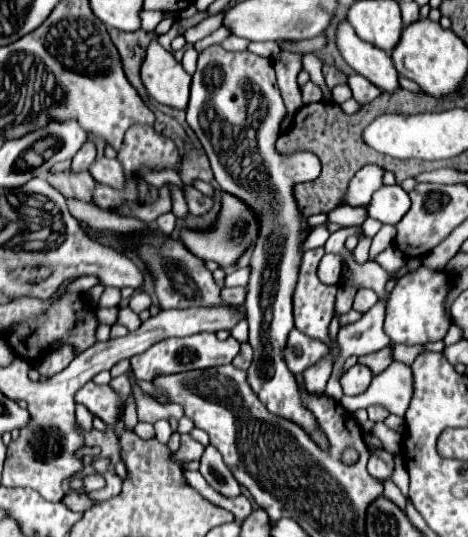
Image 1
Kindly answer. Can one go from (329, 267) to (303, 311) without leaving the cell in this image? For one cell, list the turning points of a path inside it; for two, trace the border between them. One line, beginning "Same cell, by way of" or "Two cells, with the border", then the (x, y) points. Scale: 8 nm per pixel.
Two cells, with the border (325, 253), (324, 257), (322, 258), (322, 261), (320, 262), (317, 275), (324, 284), (327, 284), (328, 286), (337, 285)

